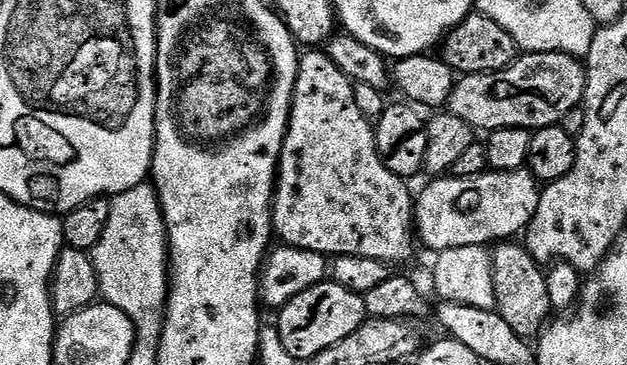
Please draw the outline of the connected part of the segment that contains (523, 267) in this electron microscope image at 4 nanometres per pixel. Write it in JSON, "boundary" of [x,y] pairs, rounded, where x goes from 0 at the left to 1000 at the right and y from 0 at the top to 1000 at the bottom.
{"boundary":[[[825,660],[801,663],[785,679],[783,696],[793,803],[791,855],[833,923],[855,921],[877,882],[885,852],[876,811],[876,767],[864,723],[855,721],[842,677]]]}

